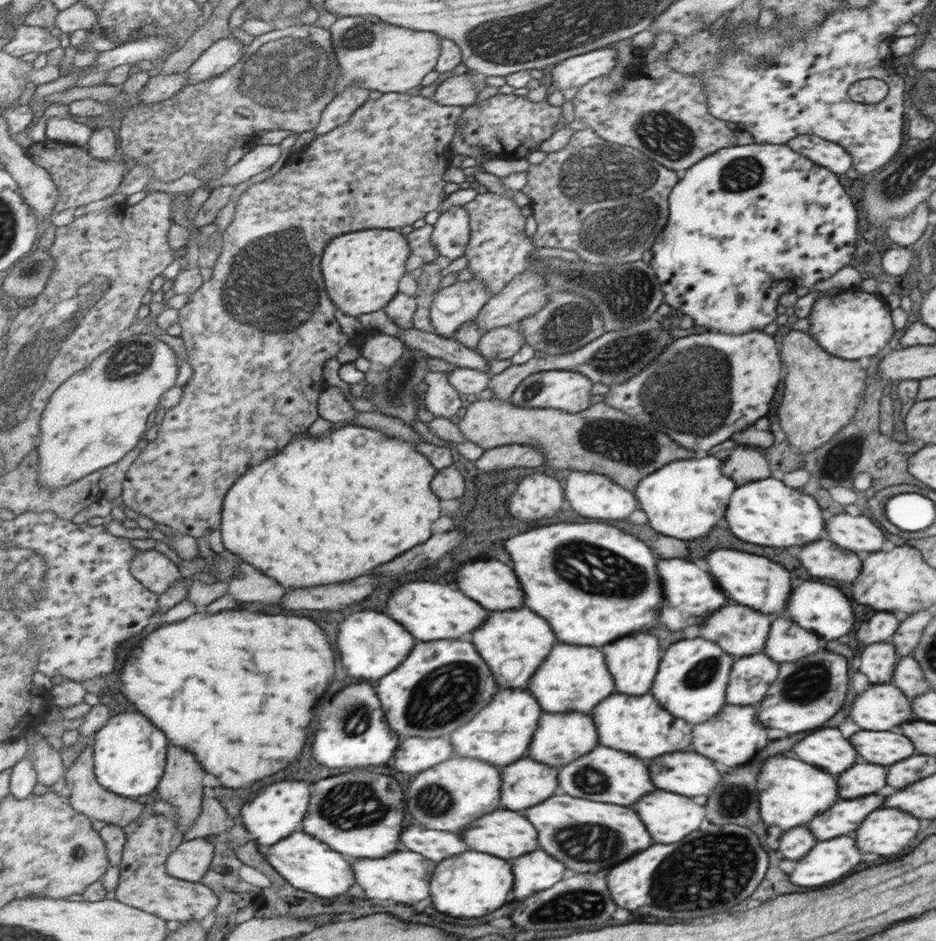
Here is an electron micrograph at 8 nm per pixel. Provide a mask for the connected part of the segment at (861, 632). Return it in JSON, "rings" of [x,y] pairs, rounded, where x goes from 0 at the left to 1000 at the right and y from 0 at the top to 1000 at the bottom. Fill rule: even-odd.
{"rings":[[[933,648],[933,654],[926,659],[920,659],[915,671],[915,679],[922,685],[938,682],[950,682],[959,667],[958,657],[951,650]]]}

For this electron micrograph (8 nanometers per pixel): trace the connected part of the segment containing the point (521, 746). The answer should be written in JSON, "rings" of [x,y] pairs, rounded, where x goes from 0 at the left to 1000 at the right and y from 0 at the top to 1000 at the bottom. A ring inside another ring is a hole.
{"rings":[[[548,731],[537,733],[520,752],[516,752],[516,757],[510,763],[503,765],[503,769],[497,769],[488,778],[482,778],[481,786],[486,803],[520,808],[531,814],[544,814],[563,801],[569,789],[569,780],[576,772],[578,759],[580,752],[576,750],[574,742],[565,735]]]}

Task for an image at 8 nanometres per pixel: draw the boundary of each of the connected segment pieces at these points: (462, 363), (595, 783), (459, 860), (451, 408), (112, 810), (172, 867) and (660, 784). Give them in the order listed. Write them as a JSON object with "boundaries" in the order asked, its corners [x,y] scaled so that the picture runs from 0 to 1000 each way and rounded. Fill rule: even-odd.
{"boundaries":[[[[441,348],[428,350],[427,360],[438,370],[454,373],[462,380],[473,382],[486,390],[509,391],[514,395],[522,395],[522,386],[512,373],[495,365],[490,366],[484,359]]],[[[638,792],[631,799],[631,803],[623,803],[619,808],[610,810],[608,814],[599,816],[599,823],[597,823],[599,837],[608,846],[644,851],[649,854],[672,857],[678,850],[683,850],[687,844],[698,840],[698,833],[693,829],[693,820],[683,806],[676,806],[674,801],[653,797],[653,795],[646,795],[646,793]]],[[[503,901],[490,910],[478,912],[467,920],[465,931],[460,935],[465,965],[486,976],[514,976],[518,971],[525,971],[542,959],[542,952],[548,946],[550,937],[548,926],[547,914],[543,915],[518,905],[507,905]]],[[[458,395],[454,400],[457,413],[450,420],[455,434],[466,443],[494,441],[495,421],[481,407],[480,395]]],[[[98,790],[94,791],[78,809],[78,812],[71,817],[69,829],[77,842],[75,848],[78,859],[92,865],[97,870],[109,871],[116,877],[135,879],[139,874],[159,862],[159,858],[156,854],[145,852],[144,848],[136,848],[135,846],[119,842],[105,830],[100,817],[100,794]]],[[[217,891],[198,893],[183,906],[177,926],[183,931],[212,938],[225,922],[230,899]]],[[[719,799],[715,803],[704,803],[704,808],[696,808],[691,816],[696,816],[696,829],[700,829],[702,837],[725,842],[728,846],[755,846],[771,829],[766,816],[755,806],[743,799]]]]}

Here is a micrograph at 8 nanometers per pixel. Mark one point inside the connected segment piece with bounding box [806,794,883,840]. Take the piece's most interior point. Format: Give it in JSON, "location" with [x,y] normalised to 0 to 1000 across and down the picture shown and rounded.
{"location":[902,867]}

